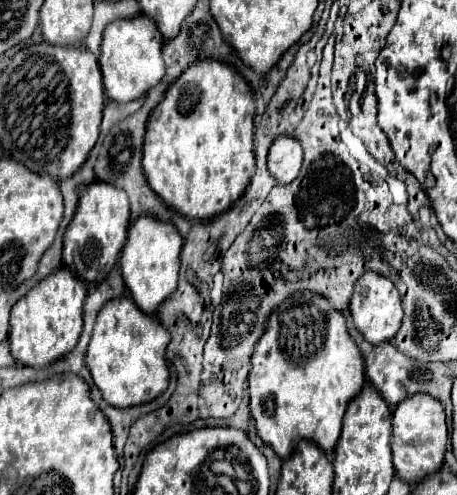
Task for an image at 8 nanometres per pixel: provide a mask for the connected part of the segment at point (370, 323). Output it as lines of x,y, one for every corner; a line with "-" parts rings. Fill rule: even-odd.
364,272
356,280
354,292
350,298
350,314
354,318
356,328
364,334
366,340
370,340
370,344
382,344
382,342
394,338
402,324
402,316
404,316
400,294
398,294
396,286
386,276
380,276
376,272

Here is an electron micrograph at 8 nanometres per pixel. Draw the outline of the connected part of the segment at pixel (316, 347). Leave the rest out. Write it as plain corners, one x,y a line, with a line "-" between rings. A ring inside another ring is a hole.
298,292
286,298
268,318
266,332
258,340
252,354
252,370
248,374
250,384
250,410
256,420
260,438
276,452
278,458
286,460
292,454
294,442
300,438
314,440
324,452
334,450
340,436
342,416
348,400
360,392
366,382
364,360
360,348
354,344
346,330
344,316
330,306
330,302
314,292

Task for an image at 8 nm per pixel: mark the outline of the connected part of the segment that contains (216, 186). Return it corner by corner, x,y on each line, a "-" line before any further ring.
198,60
198,64
190,64
148,118
142,168
150,188
190,220
212,218
228,210
242,196
254,174
254,116
256,102
252,88
240,72
220,60

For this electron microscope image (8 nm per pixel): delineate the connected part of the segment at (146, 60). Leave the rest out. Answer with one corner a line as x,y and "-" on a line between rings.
146,14
114,20
112,24
108,24
104,30
100,56
106,96
116,102
130,102
134,98
144,96
150,88
154,88
154,84
158,84
158,80
162,80
164,76
162,44
164,44
162,34
158,32
154,20
150,20

